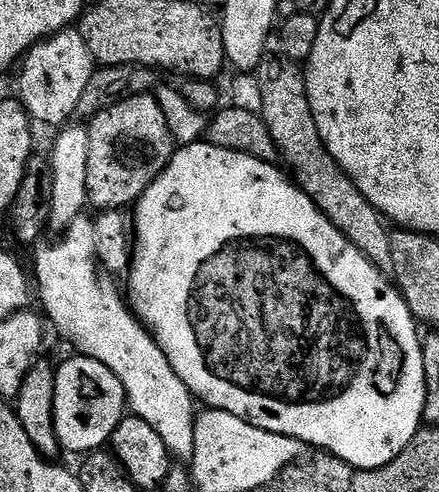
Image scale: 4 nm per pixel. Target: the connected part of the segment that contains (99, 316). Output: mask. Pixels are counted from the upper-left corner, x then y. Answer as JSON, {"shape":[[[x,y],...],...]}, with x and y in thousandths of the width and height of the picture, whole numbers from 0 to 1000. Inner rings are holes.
{"shape":[[[196,435],[180,439],[146,467],[144,486],[125,494],[96,492],[82,504],[75,563],[84,567],[80,583],[98,620],[96,634],[112,652],[116,648],[137,681],[173,707],[178,724],[239,738],[239,746],[276,770],[296,837],[330,852],[330,860],[376,892],[376,909],[385,909],[390,923],[417,921],[419,931],[433,933],[449,846],[446,809],[435,805],[421,778],[412,778],[351,685],[298,634],[273,585],[269,591],[226,559],[230,541],[216,449],[203,441]]]}

